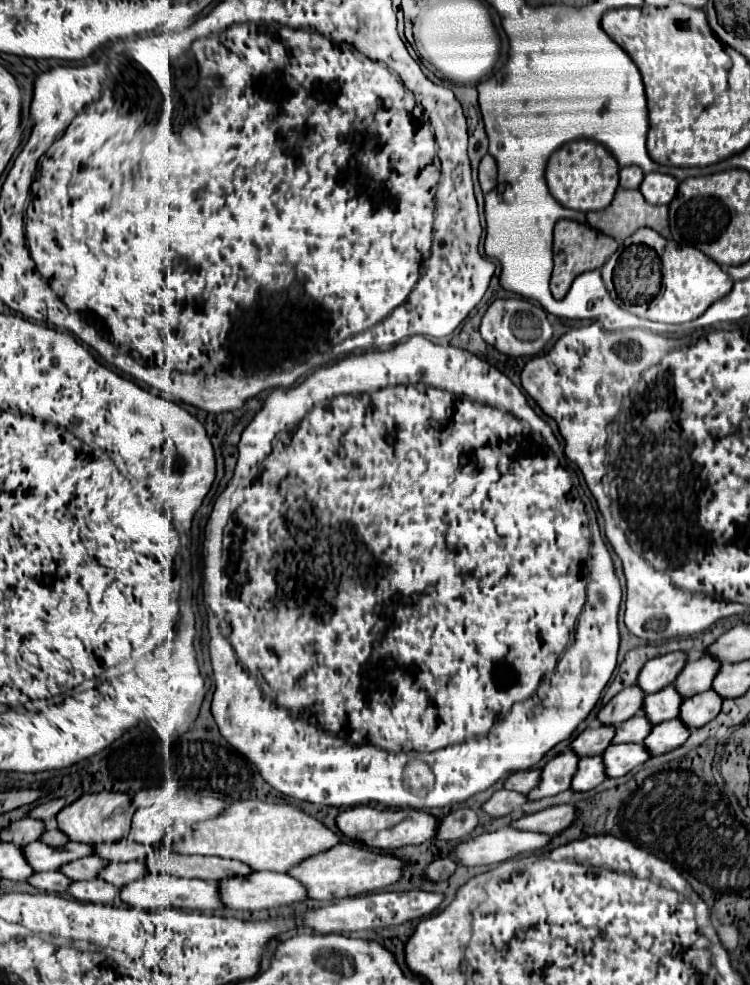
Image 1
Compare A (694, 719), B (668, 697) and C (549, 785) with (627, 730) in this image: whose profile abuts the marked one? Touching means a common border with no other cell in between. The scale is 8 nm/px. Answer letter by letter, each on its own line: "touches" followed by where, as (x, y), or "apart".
A: apart
B: touches (648, 718)
C: apart

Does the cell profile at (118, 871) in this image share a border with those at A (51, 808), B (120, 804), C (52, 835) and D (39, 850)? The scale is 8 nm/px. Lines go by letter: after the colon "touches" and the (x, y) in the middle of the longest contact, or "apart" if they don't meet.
A: apart
B: apart
C: apart
D: apart

